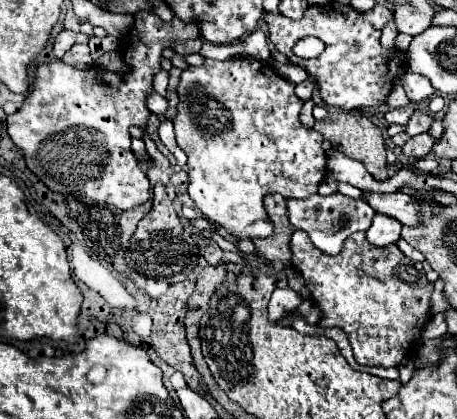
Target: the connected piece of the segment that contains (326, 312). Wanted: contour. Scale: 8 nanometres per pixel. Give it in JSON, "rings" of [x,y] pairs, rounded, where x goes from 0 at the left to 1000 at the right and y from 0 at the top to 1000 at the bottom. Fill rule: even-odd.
{"rings":[[[648,551],[639,561],[635,589],[639,589],[639,628],[661,652],[670,685],[678,690],[678,714],[705,742],[696,780],[744,780],[761,800],[766,823],[775,833],[775,852],[788,871],[871,876],[897,842],[902,809],[906,819],[923,809],[923,790],[932,771],[945,761],[941,704],[950,695],[950,680],[932,666],[923,628],[906,628],[867,585],[823,589],[805,580],[796,556],[766,561],[766,570],[757,570],[748,589],[748,604],[735,613],[696,599],[696,589],[687,589],[687,580],[678,580],[678,566],[661,551]],[[810,642],[827,642],[827,652],[818,656],[810,652]]]}

